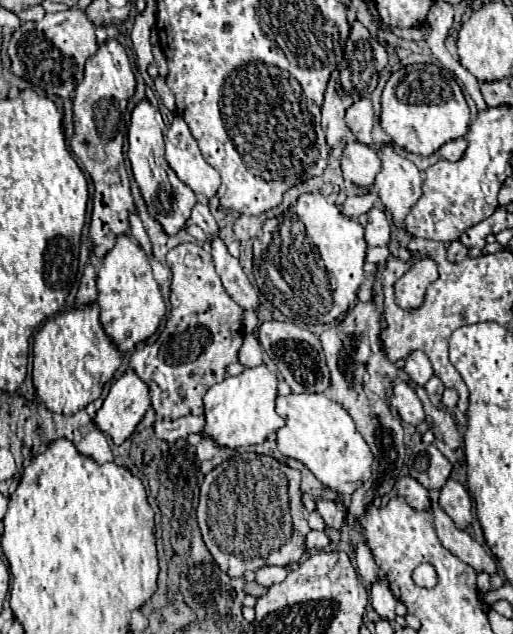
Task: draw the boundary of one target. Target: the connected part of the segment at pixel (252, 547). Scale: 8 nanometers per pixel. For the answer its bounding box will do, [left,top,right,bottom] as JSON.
[197,452,309,578]

